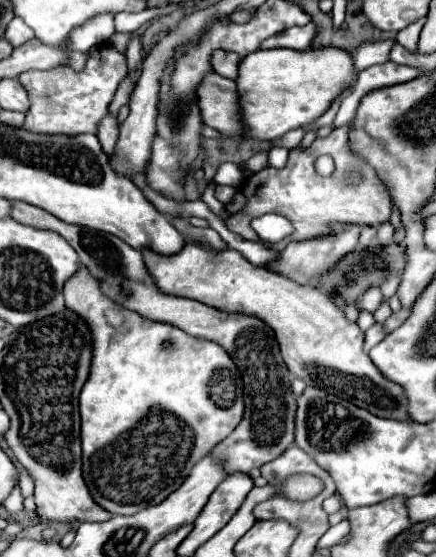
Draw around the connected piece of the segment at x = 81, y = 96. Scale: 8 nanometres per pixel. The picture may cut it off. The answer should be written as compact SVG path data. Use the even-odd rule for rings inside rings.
M102 43L102 45L94 45L88 51L88 63L82 71L72 71L66 67L54 67L48 71L26 71L22 73L22 77L18 79L24 89L28 91L30 97L30 111L26 115L26 131L30 133L58 133L58 135L82 135L82 133L92 133L96 135L98 123L108 115L108 105L112 103L116 89L120 85L120 81L126 77L126 57L114 49L110 49L110 45Z

